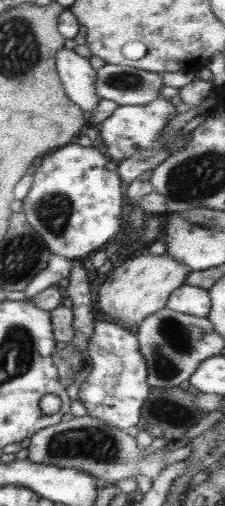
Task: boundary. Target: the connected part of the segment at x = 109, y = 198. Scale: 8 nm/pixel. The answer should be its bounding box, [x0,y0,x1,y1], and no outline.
[21,142,121,261]

